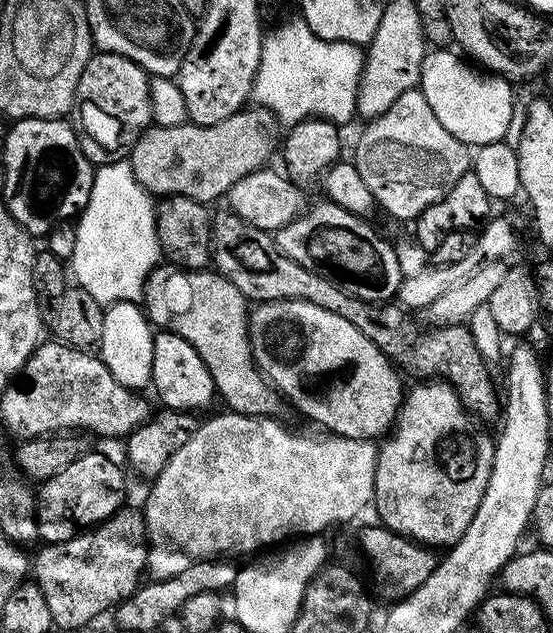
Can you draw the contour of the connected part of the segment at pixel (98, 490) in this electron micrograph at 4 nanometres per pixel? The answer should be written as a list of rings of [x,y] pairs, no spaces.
[[[90,453],[79,457],[79,461],[67,465],[63,473],[55,473],[55,477],[44,480],[36,492],[37,523],[40,538],[45,543],[62,543],[68,539],[74,539],[86,529],[92,529],[104,519],[109,519],[116,511],[121,510],[125,499],[125,475],[121,467],[113,459],[105,455]]]

